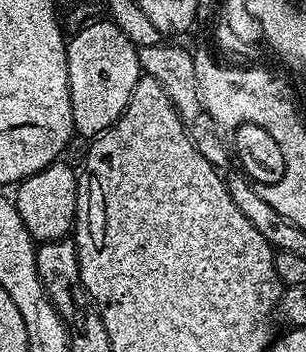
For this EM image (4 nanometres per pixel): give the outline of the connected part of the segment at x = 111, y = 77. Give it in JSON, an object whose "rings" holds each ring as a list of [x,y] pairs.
{"rings":[[[92,20],[74,31],[67,42],[67,79],[75,129],[81,135],[98,136],[125,112],[129,96],[141,76],[139,51],[110,20]]]}

